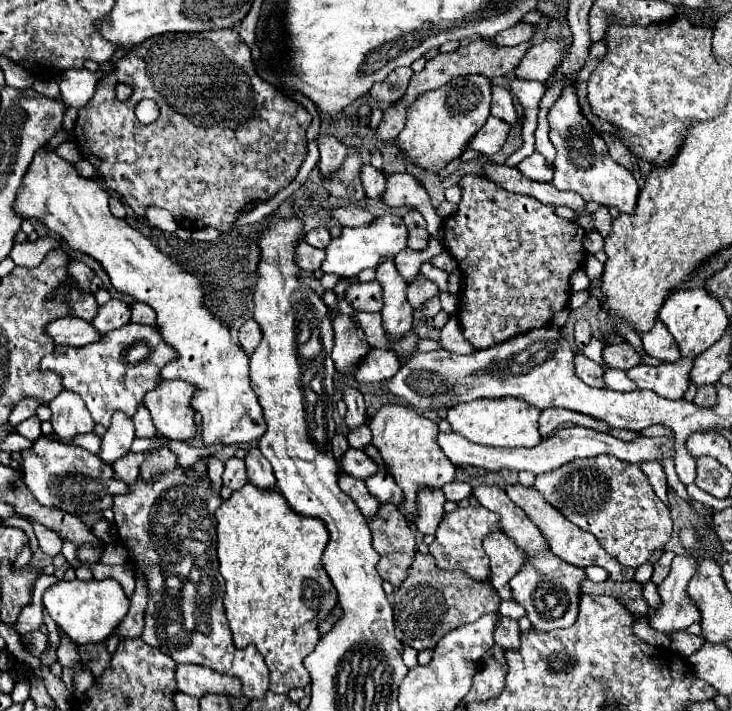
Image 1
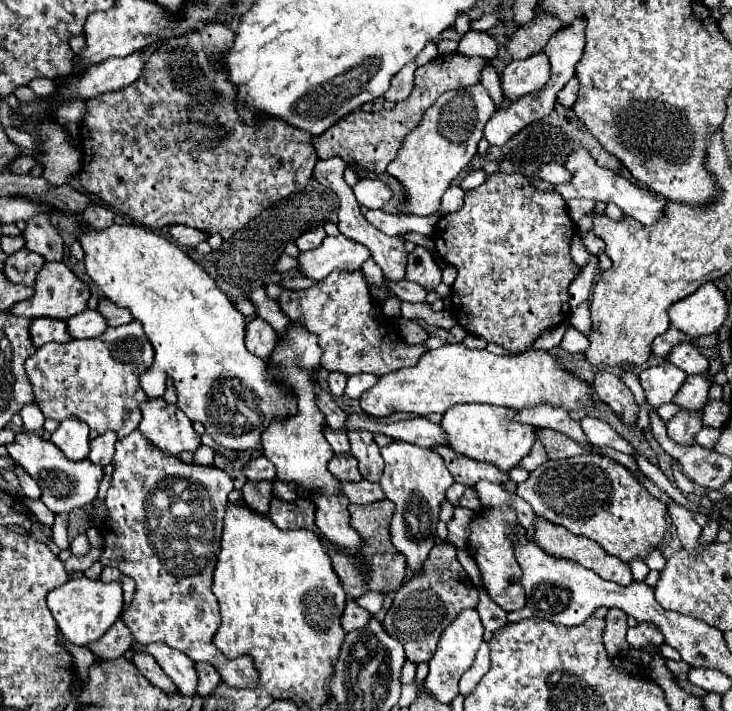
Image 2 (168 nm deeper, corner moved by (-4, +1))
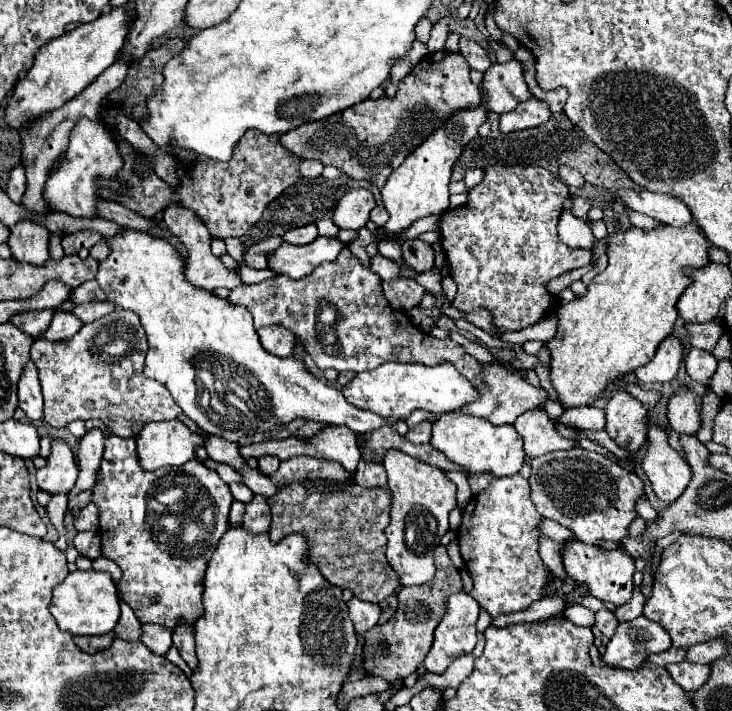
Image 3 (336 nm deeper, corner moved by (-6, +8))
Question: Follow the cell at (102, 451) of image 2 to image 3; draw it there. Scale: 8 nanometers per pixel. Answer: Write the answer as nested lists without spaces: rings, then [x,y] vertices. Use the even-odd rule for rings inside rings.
[[[91,429],[79,439],[79,443],[77,443],[79,477],[67,495],[68,500],[95,485],[95,473],[99,469],[99,459],[103,459],[103,441],[105,441],[105,435],[101,429]]]

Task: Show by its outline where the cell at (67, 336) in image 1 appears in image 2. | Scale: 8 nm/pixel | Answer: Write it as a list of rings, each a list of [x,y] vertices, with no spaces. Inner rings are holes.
[[[35,318],[29,332],[31,332],[35,346],[43,346],[53,340],[55,342],[71,342],[73,340],[65,320],[55,320],[55,318]]]

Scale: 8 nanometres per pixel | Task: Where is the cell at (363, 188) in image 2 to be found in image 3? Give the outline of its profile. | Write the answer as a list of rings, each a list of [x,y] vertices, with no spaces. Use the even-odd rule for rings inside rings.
[[[351,189],[341,197],[333,213],[333,223],[339,229],[359,231],[369,221],[369,213],[373,207],[375,199],[367,189]]]

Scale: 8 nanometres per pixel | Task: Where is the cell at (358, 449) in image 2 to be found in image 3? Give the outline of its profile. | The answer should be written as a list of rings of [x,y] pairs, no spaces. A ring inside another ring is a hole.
[[[359,461],[359,467],[355,471],[357,485],[361,487],[387,487],[387,475],[383,475],[383,465],[381,463],[363,463]]]

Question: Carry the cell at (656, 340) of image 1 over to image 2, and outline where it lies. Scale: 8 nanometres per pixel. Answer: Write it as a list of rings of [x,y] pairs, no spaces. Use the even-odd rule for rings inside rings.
[[[677,344],[673,346],[671,354],[667,354],[667,362],[675,364],[677,368],[681,368],[687,374],[699,374],[705,372],[709,368],[707,358],[703,358],[693,344]]]

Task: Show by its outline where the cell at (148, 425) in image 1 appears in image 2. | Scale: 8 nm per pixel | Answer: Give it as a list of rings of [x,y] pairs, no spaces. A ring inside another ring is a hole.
[[[133,430],[133,434],[121,438],[115,448],[117,448],[117,452],[113,456],[113,466],[115,466],[113,480],[111,480],[111,488],[107,490],[107,496],[105,496],[105,504],[109,508],[109,522],[105,522],[101,526],[101,534],[105,538],[105,550],[99,558],[99,562],[105,566],[119,568],[123,574],[131,576],[137,584],[131,608],[125,608],[121,614],[125,624],[129,624],[135,642],[139,642],[139,644],[163,642],[169,648],[187,654],[195,662],[209,662],[211,666],[215,666],[221,680],[227,686],[257,688],[259,670],[255,668],[253,658],[251,656],[239,656],[239,658],[231,660],[231,658],[223,656],[221,650],[217,650],[217,646],[213,644],[213,636],[217,634],[217,628],[221,626],[221,614],[219,614],[219,602],[211,590],[211,584],[213,584],[213,574],[215,574],[215,564],[217,564],[217,554],[219,554],[219,538],[221,538],[221,528],[223,528],[227,494],[233,490],[233,482],[231,482],[229,474],[215,468],[215,466],[185,464],[177,456],[171,456],[171,454],[157,450],[157,446],[153,446],[149,440],[143,438],[141,430]],[[197,482],[199,482],[199,502],[197,502],[199,510],[195,510],[193,518],[201,526],[199,536],[195,536],[195,538],[191,538],[191,536],[185,536],[185,538],[163,536],[161,530],[165,528],[165,524],[157,526],[157,522],[153,522],[153,524],[147,522],[149,512],[155,510],[155,506],[151,506],[151,496],[155,492],[165,490],[169,494],[171,502],[181,502],[181,494],[183,492],[189,494],[189,490],[197,490],[195,488]]]

